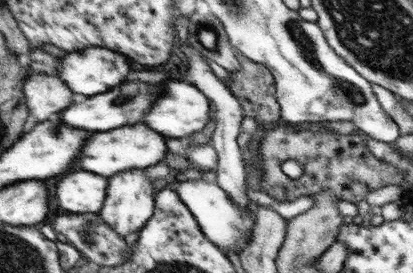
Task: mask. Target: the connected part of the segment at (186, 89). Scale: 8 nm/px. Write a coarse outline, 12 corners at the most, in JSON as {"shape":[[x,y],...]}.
{"shape":[[172,78],[145,123],[185,140],[213,122],[213,102]]}

